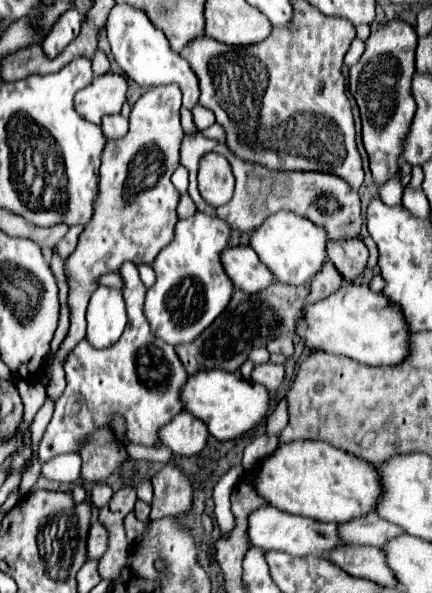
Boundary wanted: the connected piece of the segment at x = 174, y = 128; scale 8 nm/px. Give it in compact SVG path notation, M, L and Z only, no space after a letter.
M176 84L170 86L158 86L158 88L150 88L144 96L140 96L140 100L134 104L132 112L130 112L130 130L126 136L118 138L118 140L108 140L104 156L102 156L102 166L100 166L100 194L94 202L94 218L90 220L90 224L86 226L86 230L80 234L78 246L76 250L66 258L64 262L64 276L66 276L66 284L68 284L68 308L70 308L70 332L64 340L64 344L60 346L52 368L50 368L50 384L46 388L46 394L56 400L66 386L64 380L64 354L68 350L72 350L74 344L78 344L78 340L82 340L86 336L86 304L94 292L94 288L98 288L98 278L102 274L108 272L118 272L118 268L124 262L134 262L138 264L152 264L154 258L158 256L158 252L170 244L170 240L174 240L174 226L178 222L176 216L176 206L180 200L178 190L174 188L174 184L170 182L172 172L180 166L180 142L184 136L184 130L180 126L180 88Z

